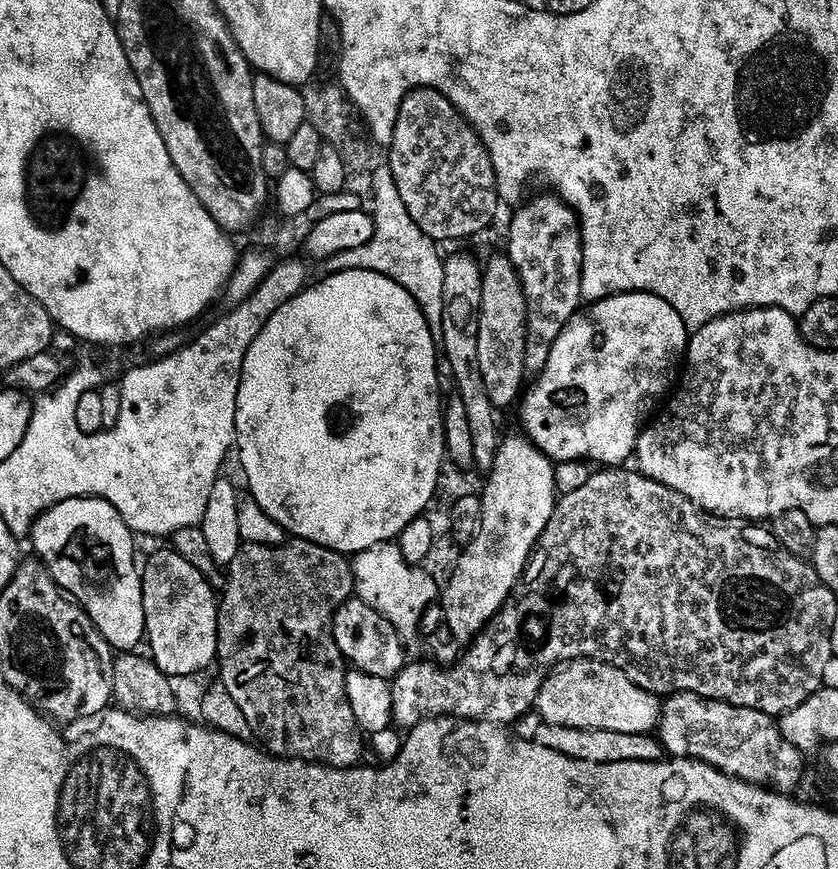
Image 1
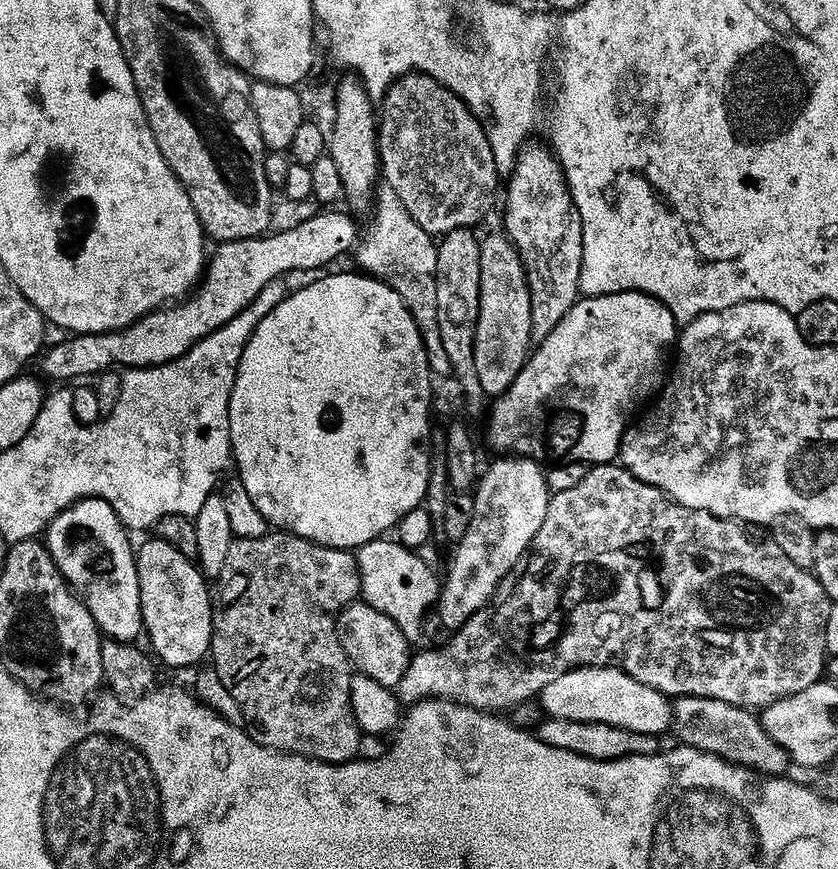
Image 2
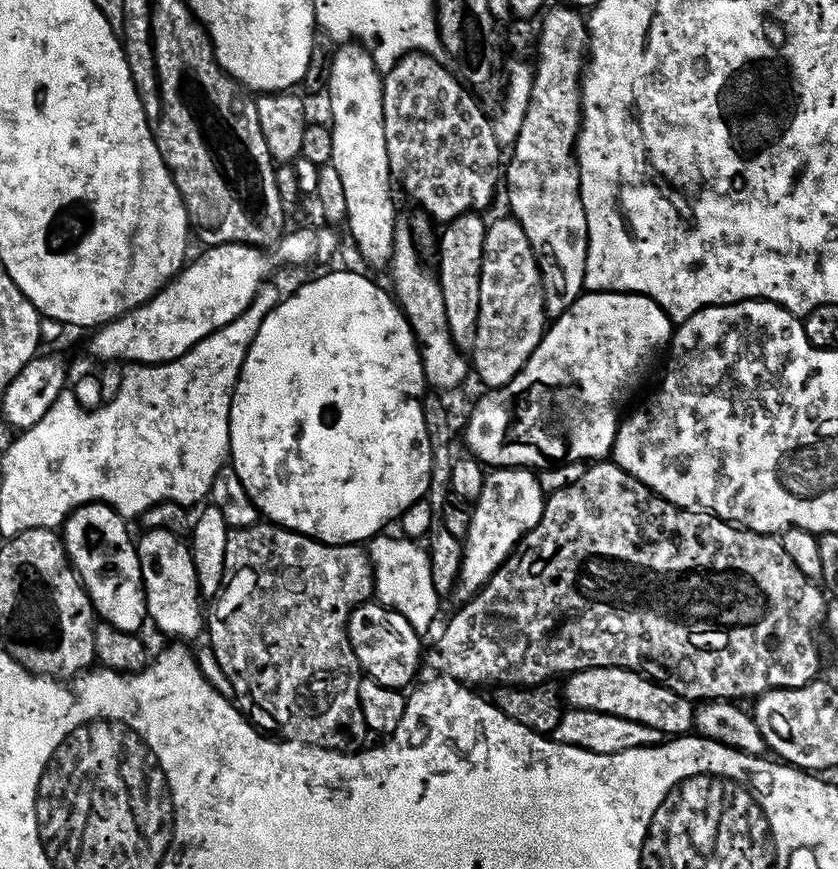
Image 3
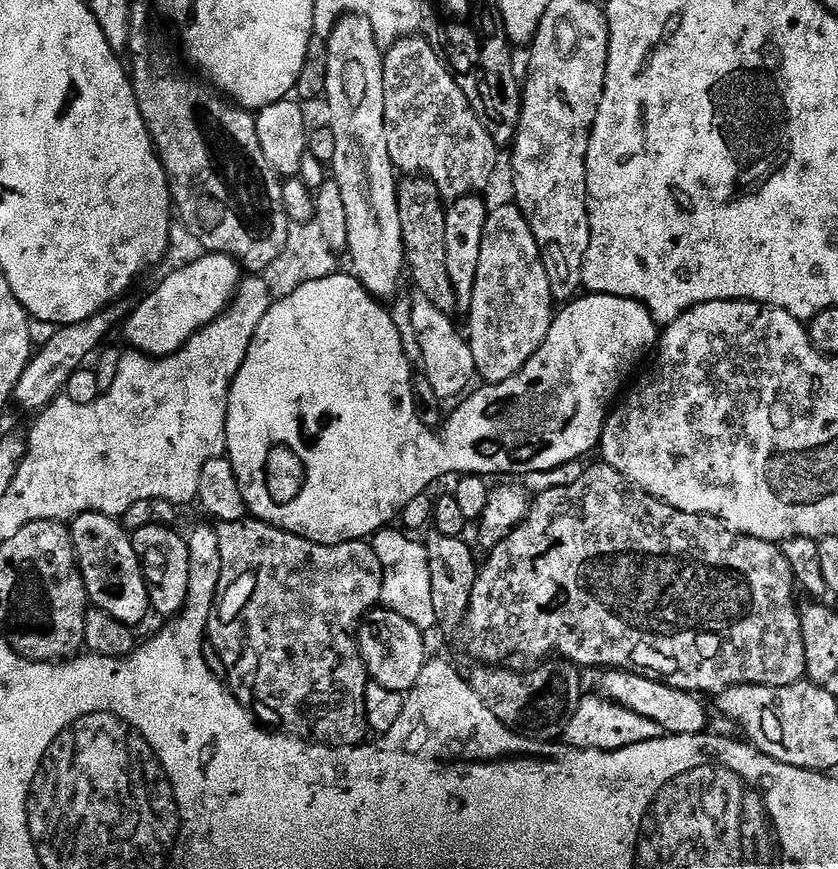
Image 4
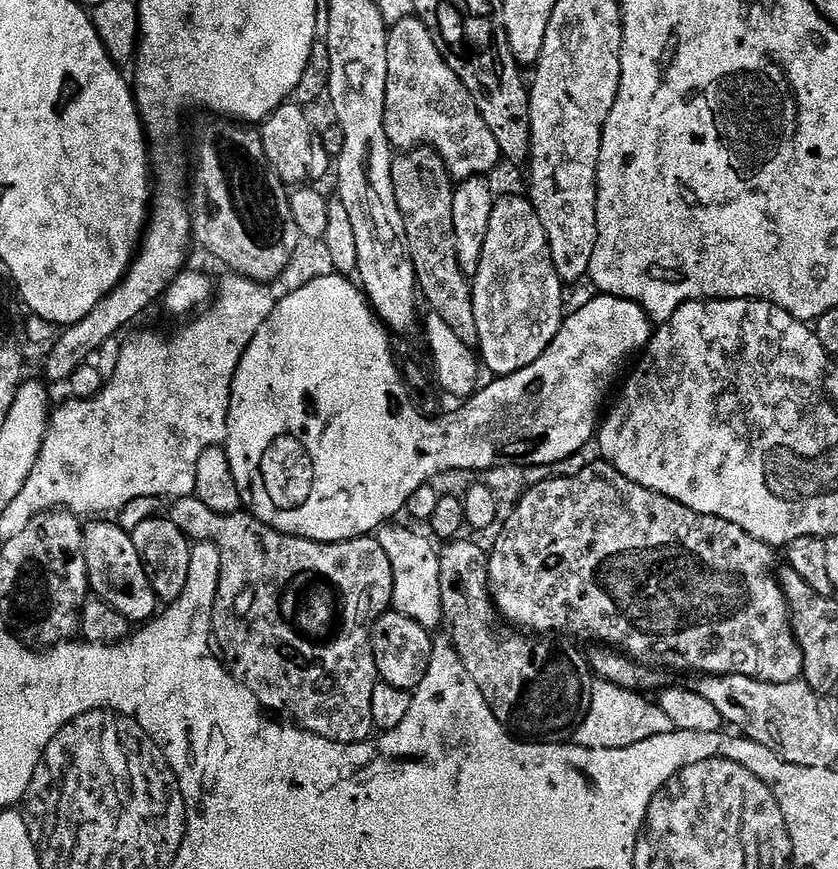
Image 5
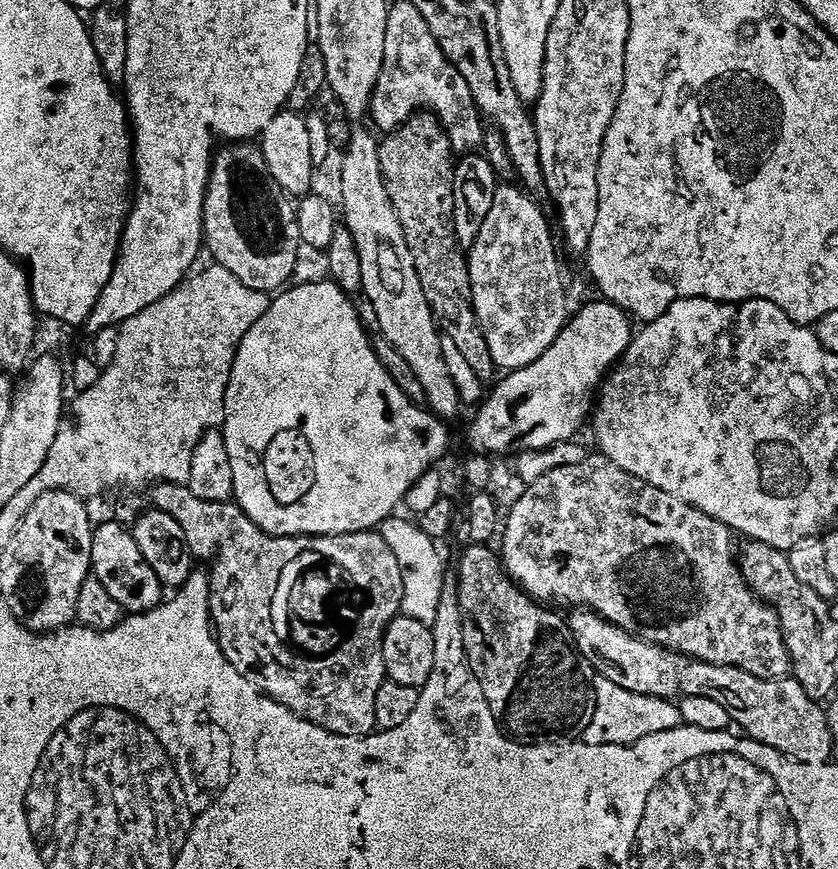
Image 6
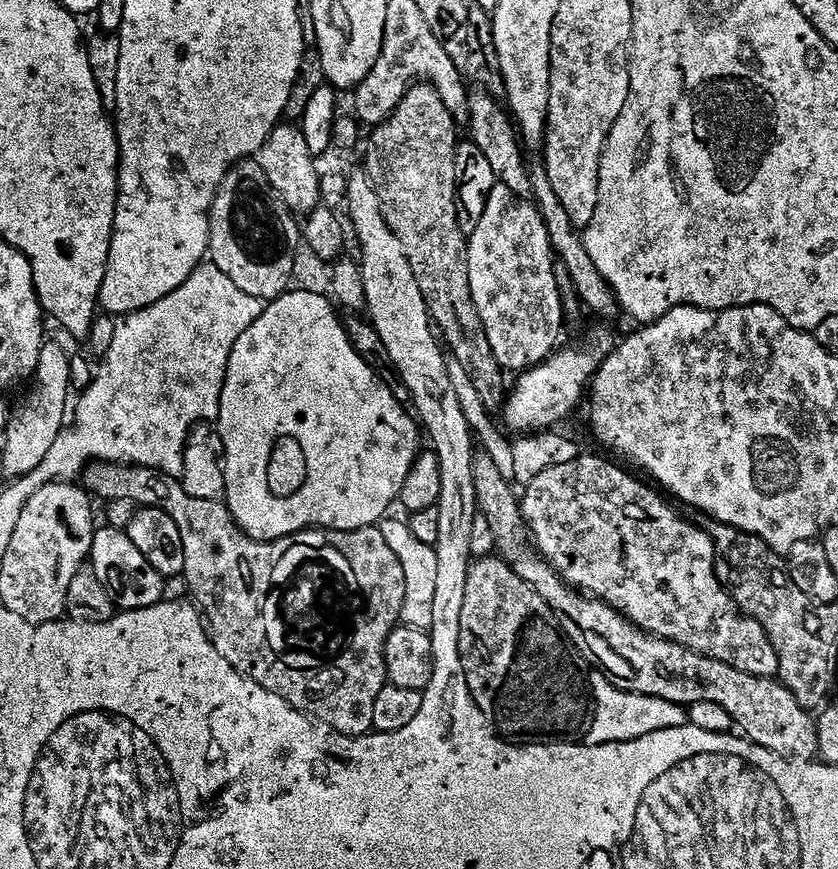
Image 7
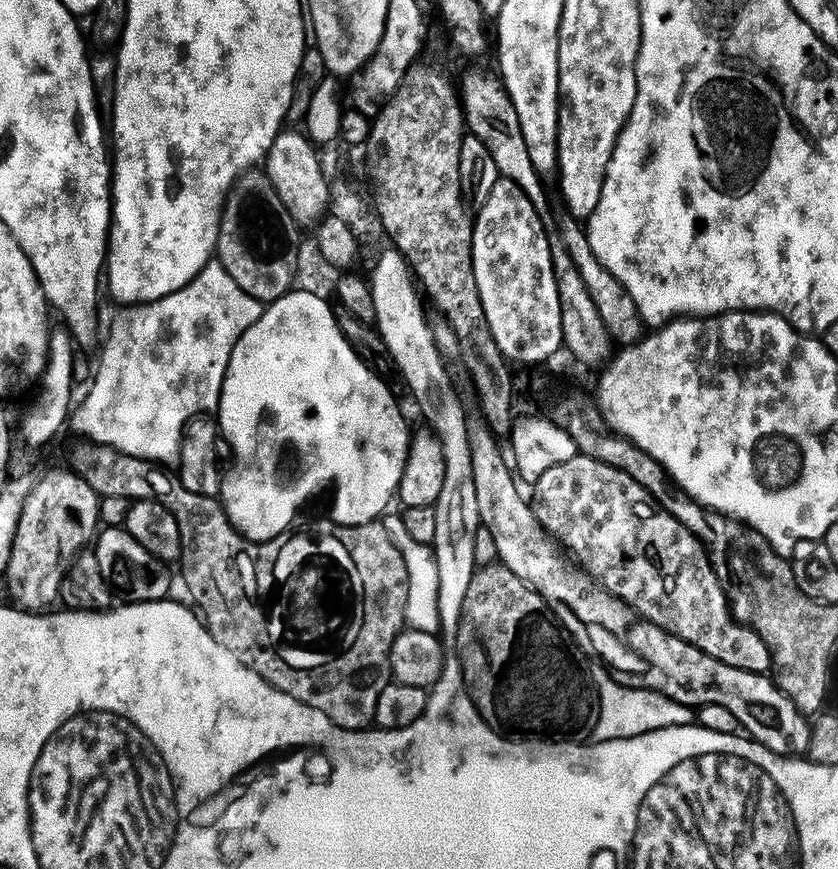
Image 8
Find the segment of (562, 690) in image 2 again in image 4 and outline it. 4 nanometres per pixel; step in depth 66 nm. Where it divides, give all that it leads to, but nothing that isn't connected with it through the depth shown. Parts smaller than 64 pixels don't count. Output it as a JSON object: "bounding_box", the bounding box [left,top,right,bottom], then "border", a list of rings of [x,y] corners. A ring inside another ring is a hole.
{"bounding_box":[603,670,708,736],"border":[[[608,670],[603,673],[603,695],[616,704],[626,706],[626,710],[634,710],[652,722],[658,722],[665,733],[674,736],[699,736],[708,724],[708,712],[699,695],[695,692],[678,690],[664,683],[663,679],[653,678],[631,670]]]}

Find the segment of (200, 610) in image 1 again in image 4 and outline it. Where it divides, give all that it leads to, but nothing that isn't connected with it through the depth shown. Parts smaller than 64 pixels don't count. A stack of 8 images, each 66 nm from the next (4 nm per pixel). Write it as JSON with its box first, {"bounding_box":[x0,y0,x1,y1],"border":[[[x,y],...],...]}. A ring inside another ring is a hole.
{"bounding_box":[131,524,190,618],"border":[[[144,524],[131,533],[132,545],[140,559],[144,581],[148,583],[148,603],[151,611],[163,618],[175,618],[184,611],[190,590],[190,550],[187,539],[172,528],[160,524]]]}

